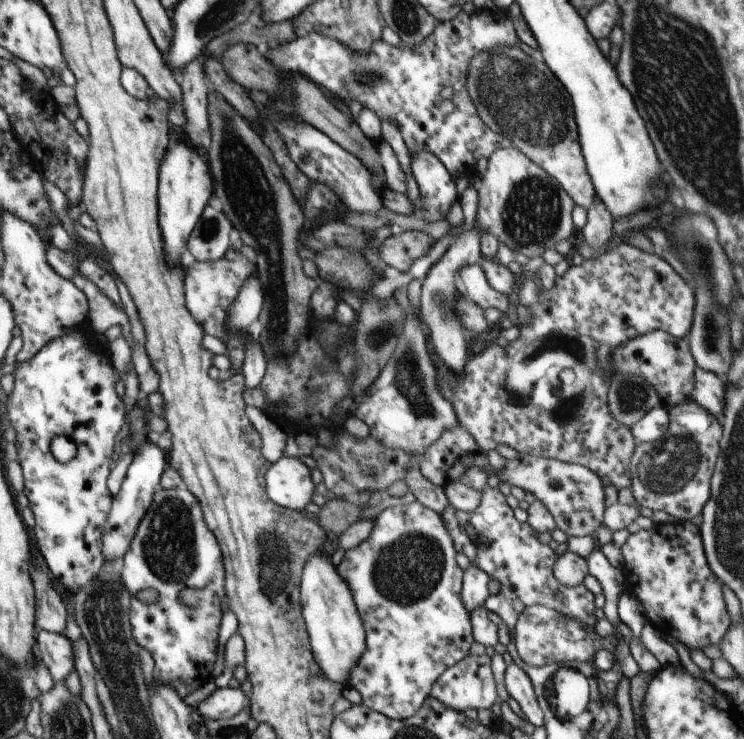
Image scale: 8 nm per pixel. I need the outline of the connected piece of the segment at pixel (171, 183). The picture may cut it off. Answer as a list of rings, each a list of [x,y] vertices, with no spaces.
[[[181,138],[170,150],[166,152],[165,158],[161,160],[160,168],[160,191],[158,191],[159,202],[159,224],[165,244],[165,259],[169,265],[182,265],[182,252],[188,246],[188,238],[193,228],[200,222],[200,218],[212,196],[212,177],[206,160],[190,148]]]

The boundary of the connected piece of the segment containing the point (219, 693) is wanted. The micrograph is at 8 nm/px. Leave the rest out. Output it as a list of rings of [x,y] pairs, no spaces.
[[[240,688],[217,689],[211,696],[202,700],[197,707],[203,718],[220,720],[236,716],[245,706],[250,706],[249,696]]]

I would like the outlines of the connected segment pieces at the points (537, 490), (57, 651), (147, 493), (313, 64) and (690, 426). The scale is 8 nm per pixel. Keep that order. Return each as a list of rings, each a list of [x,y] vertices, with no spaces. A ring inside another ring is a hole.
[[[517,456],[508,459],[504,468],[495,474],[500,481],[510,486],[518,486],[525,492],[534,494],[537,502],[542,503],[554,517],[557,528],[568,537],[585,537],[603,524],[606,500],[604,485],[600,477],[580,463],[567,463],[560,459]]]
[[[39,630],[37,656],[50,670],[54,682],[64,681],[74,670],[73,642],[64,635]]]
[[[152,442],[133,452],[133,460],[130,464],[126,477],[122,483],[120,491],[114,496],[113,508],[109,512],[108,522],[104,526],[104,560],[114,563],[115,560],[122,560],[124,555],[130,550],[131,542],[135,537],[138,525],[150,505],[156,492],[162,490],[160,486],[161,478],[165,473],[167,454]]]
[[[496,8],[492,11],[477,10],[472,15],[462,12],[454,19],[437,22],[433,33],[416,47],[404,44],[395,47],[380,40],[374,41],[367,53],[363,51],[357,53],[337,40],[312,32],[306,38],[298,38],[290,42],[292,46],[288,50],[288,60],[284,60],[284,46],[276,46],[276,50],[274,48],[268,50],[266,56],[272,62],[276,60],[274,64],[280,66],[282,70],[286,70],[286,66],[290,70],[300,70],[304,76],[308,76],[318,86],[328,90],[332,98],[342,99],[346,104],[350,100],[358,100],[364,107],[373,110],[381,120],[390,118],[396,121],[410,154],[422,149],[433,152],[446,166],[448,172],[451,172],[456,182],[462,176],[470,176],[476,170],[478,160],[488,160],[494,151],[511,145],[510,139],[495,133],[484,124],[468,94],[466,83],[472,57],[482,49],[519,43],[510,16]]]
[[[682,401],[668,409],[670,422],[660,440],[645,443],[637,441],[631,458],[631,490],[638,506],[650,510],[663,510],[675,518],[676,522],[690,521],[703,511],[711,497],[711,478],[715,462],[720,454],[719,442],[723,435],[721,418],[710,414],[696,401]]]

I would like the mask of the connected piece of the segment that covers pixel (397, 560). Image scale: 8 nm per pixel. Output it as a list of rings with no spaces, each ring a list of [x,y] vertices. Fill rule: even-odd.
[[[420,501],[409,505],[397,505],[382,511],[375,520],[375,527],[370,536],[358,546],[346,551],[337,571],[346,579],[361,616],[365,628],[366,648],[358,662],[352,667],[348,675],[346,685],[356,688],[360,692],[363,703],[376,712],[385,714],[388,718],[402,720],[410,718],[418,712],[418,709],[430,696],[434,683],[447,668],[453,667],[470,653],[470,646],[475,641],[471,627],[471,616],[465,609],[461,599],[461,588],[463,585],[463,570],[456,563],[456,549],[453,545],[450,533],[447,531],[440,513],[424,506]]]

